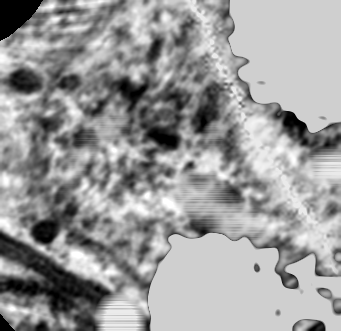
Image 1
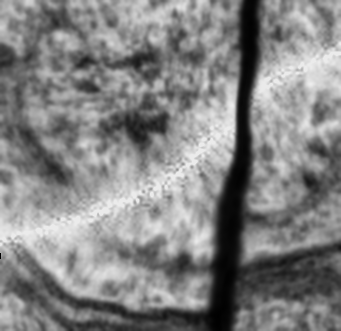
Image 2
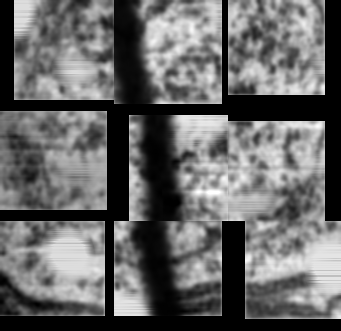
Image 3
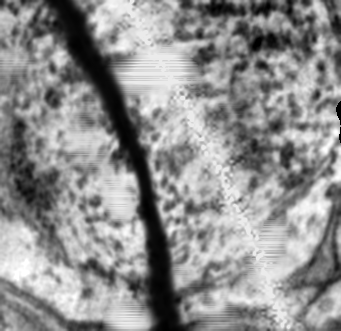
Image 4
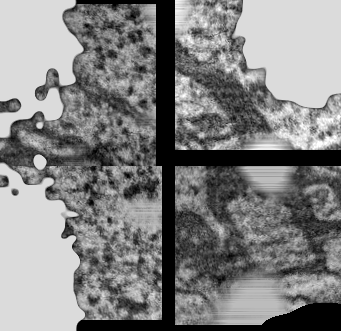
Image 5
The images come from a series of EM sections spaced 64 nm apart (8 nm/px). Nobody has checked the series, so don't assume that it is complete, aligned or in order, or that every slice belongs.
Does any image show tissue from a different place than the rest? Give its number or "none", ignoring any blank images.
5

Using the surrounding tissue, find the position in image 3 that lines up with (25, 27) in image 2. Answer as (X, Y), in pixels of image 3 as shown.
(45, 10)

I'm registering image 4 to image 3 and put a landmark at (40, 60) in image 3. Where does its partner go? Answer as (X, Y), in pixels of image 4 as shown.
(22, 87)

